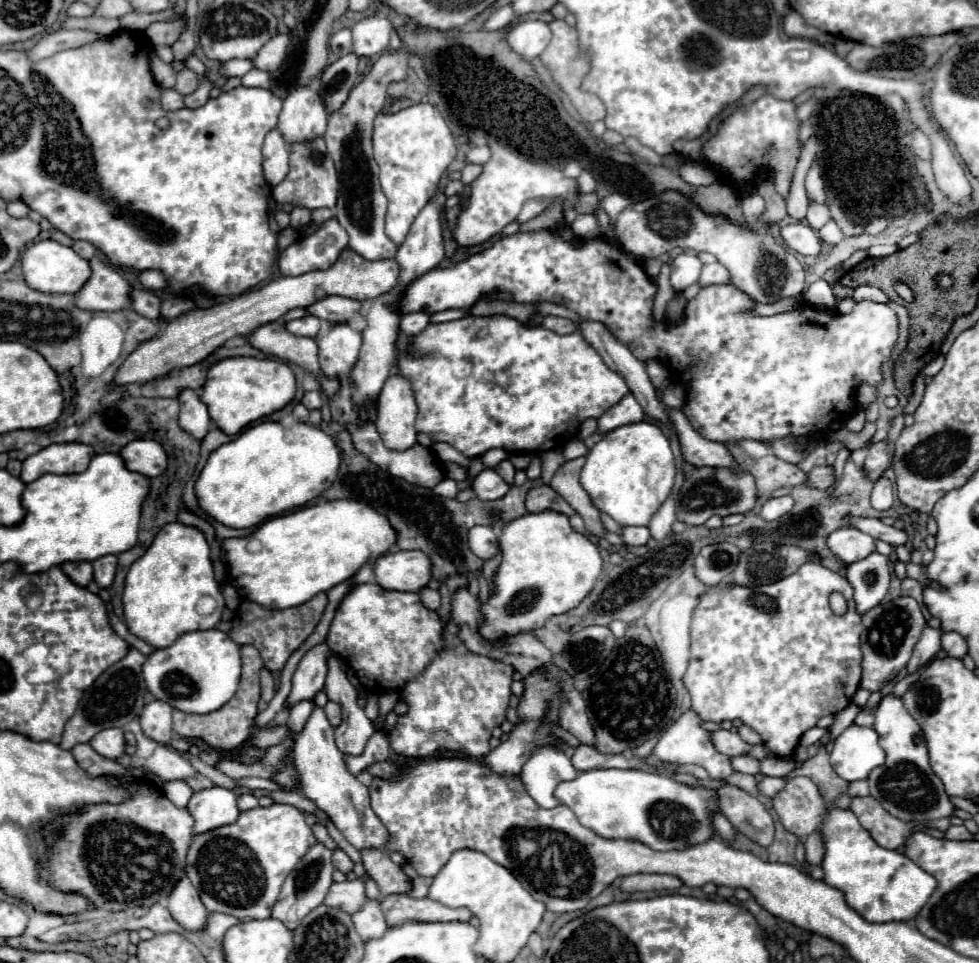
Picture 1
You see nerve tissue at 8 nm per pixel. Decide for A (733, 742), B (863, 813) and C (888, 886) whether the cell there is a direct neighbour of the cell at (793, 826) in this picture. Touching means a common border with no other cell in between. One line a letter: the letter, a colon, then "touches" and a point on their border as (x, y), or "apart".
A: apart
B: apart
C: touches (823, 816)

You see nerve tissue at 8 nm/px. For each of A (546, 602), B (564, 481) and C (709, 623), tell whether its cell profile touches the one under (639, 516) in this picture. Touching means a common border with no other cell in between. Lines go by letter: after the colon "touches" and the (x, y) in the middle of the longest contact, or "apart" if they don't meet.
A: apart
B: touches (585, 488)
C: apart

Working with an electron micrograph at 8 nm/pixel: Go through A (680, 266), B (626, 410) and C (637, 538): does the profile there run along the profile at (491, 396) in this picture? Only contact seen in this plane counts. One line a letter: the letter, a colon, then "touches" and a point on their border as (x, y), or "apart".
A: apart
B: touches (613, 405)
C: apart

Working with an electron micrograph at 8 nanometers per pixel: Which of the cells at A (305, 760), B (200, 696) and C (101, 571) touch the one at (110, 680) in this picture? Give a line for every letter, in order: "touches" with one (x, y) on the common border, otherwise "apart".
A: apart
B: touches (143, 675)
C: apart

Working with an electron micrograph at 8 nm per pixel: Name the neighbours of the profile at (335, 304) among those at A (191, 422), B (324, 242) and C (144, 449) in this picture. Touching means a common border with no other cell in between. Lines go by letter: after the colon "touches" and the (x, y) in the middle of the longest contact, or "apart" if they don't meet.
A: apart
B: apart
C: apart

